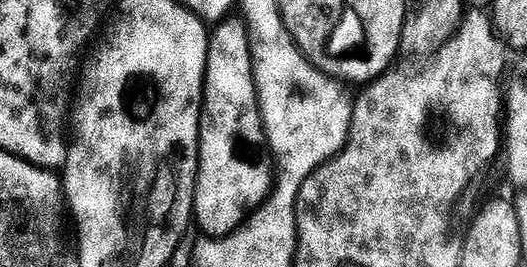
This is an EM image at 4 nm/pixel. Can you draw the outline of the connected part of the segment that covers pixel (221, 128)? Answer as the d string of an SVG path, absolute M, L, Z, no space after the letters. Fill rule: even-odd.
M228 17L218 24L216 31L212 30L207 44L207 75L203 78L203 106L205 117L199 121L199 180L195 182L195 214L193 216L197 227L204 231L207 237L222 237L238 231L245 220L256 207L263 206L268 195L273 190L273 155L267 146L267 132L263 129L263 116L259 113L259 97L255 94L255 70L251 60L251 32L242 18Z

